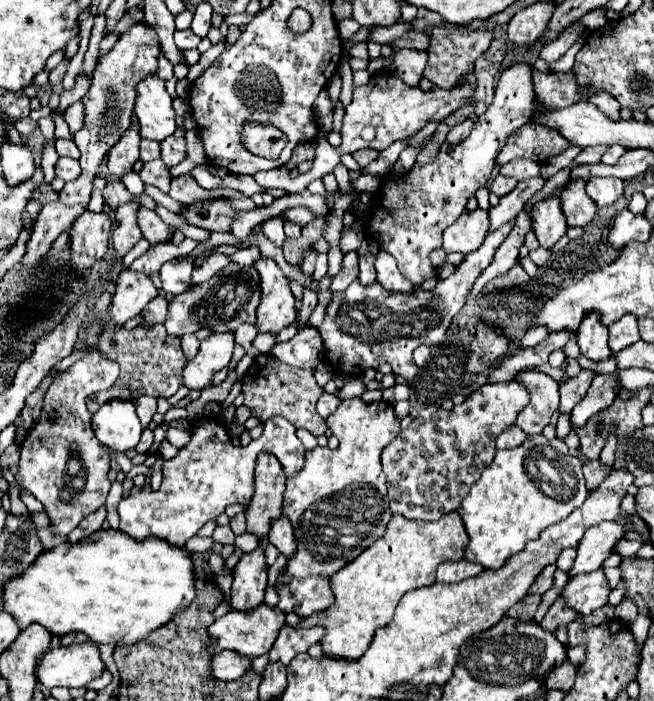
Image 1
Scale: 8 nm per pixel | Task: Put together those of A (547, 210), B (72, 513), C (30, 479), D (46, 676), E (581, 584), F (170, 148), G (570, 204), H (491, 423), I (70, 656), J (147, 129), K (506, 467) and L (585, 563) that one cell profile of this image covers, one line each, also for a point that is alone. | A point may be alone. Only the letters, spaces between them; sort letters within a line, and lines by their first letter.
A
B C
D I
E
F
G
H
J
K
L

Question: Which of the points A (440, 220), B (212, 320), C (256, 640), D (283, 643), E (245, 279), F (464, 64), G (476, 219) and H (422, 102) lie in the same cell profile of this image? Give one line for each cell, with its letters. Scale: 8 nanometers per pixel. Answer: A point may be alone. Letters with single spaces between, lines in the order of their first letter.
A
B E
C
D
F
G
H

